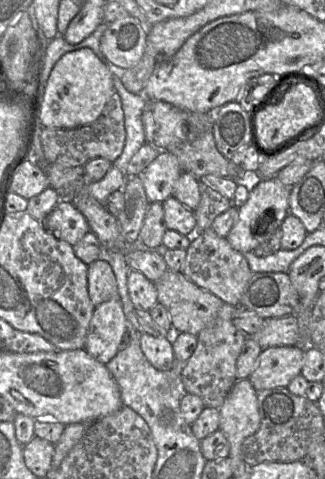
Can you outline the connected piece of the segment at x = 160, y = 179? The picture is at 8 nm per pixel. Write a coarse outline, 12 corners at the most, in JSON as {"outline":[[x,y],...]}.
{"outline":[[160,151],[139,175],[149,202],[172,196],[177,157]]}

